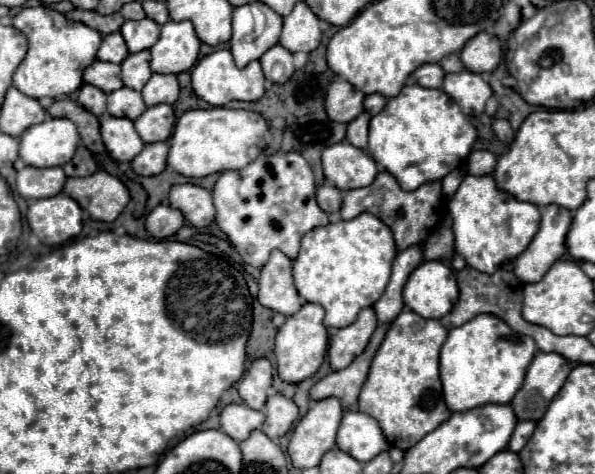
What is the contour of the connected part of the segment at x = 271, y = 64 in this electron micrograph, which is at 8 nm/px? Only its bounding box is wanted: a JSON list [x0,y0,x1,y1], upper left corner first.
[259,45,295,83]

